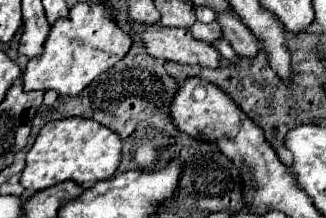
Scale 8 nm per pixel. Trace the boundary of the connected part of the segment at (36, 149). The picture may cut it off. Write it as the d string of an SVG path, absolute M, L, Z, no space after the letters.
M78 116L48 122L26 154L26 168L22 172L20 184L24 186L26 194L34 194L66 180L72 180L80 186L88 186L98 180L108 180L114 176L120 164L120 150L122 142L118 134L114 134L100 122L92 122Z

